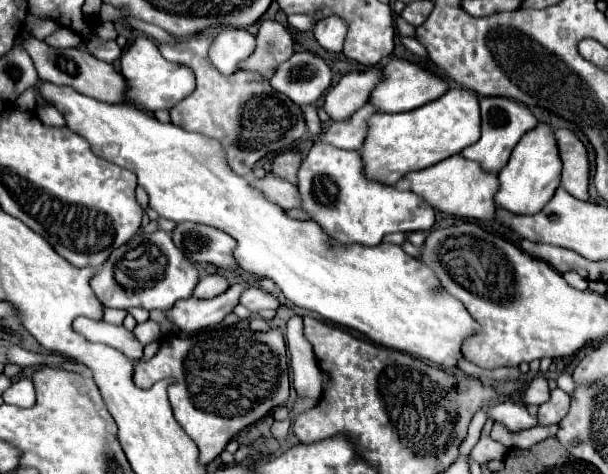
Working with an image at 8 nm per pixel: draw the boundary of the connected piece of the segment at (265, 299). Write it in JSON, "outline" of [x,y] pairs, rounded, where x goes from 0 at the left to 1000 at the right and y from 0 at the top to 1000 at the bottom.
{"outline":[[[410,608],[400,616],[396,624],[396,641],[403,641],[416,662],[423,662],[426,654],[433,650],[446,650],[446,654],[459,654],[462,637],[456,624],[442,620],[442,616],[433,616],[426,608]]]}

